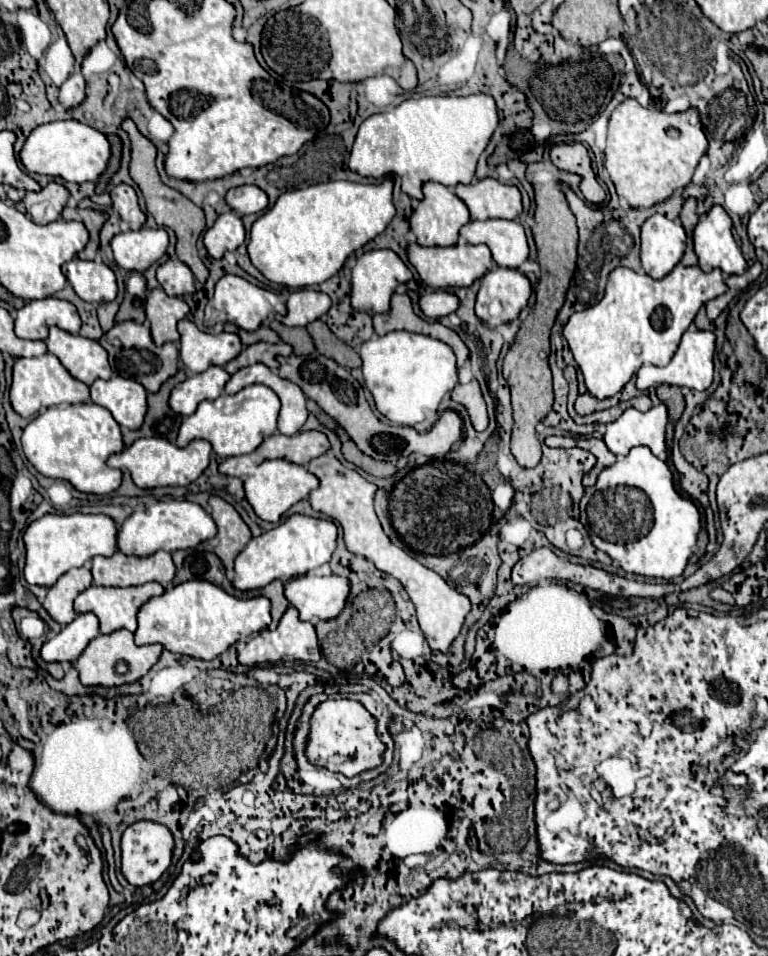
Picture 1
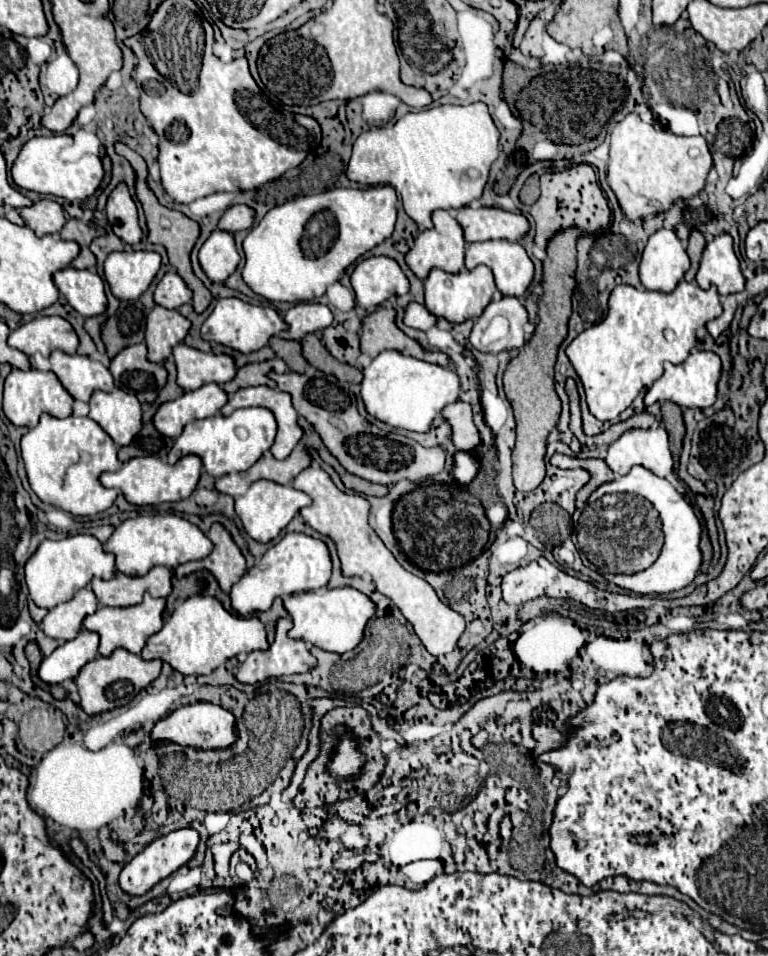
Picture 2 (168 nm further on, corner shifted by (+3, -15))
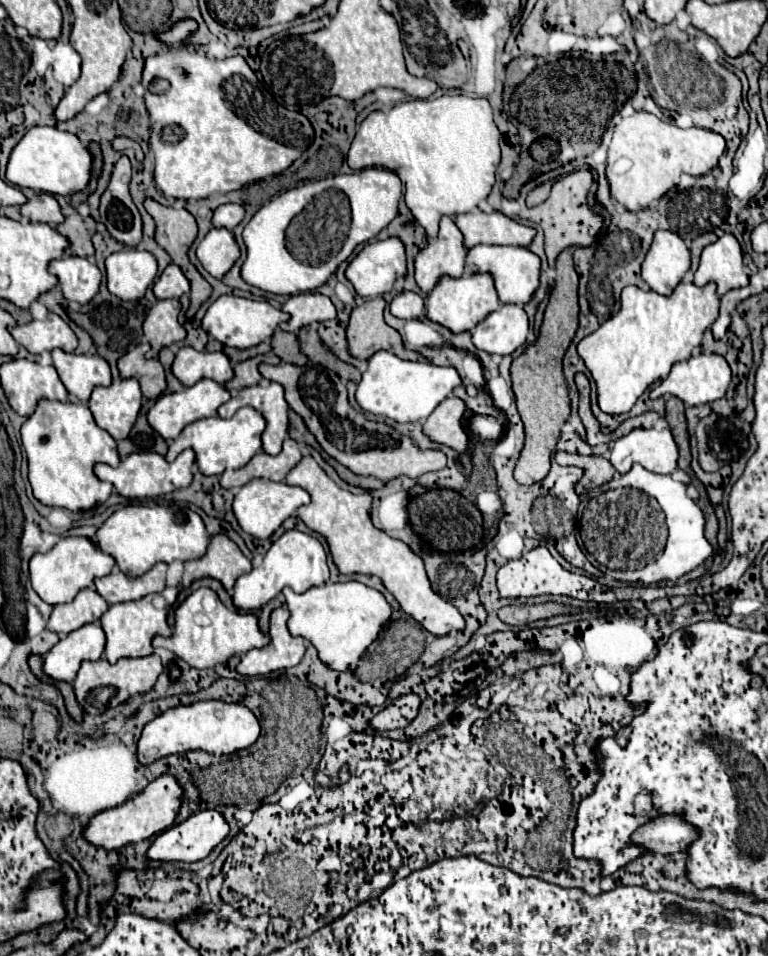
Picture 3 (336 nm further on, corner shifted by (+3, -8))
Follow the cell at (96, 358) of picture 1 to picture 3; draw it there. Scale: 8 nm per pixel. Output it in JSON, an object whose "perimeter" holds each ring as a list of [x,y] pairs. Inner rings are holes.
{"perimeter":[[[54,349],[52,359],[68,393],[80,401],[88,401],[94,387],[108,387],[112,381],[110,365],[98,355],[78,355]]]}

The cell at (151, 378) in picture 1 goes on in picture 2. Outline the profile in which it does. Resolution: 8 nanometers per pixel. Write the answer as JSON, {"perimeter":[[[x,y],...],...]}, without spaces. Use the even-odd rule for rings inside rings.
{"perimeter":[[[146,344],[124,348],[110,362],[110,372],[116,386],[138,396],[140,404],[154,402],[166,384],[166,368],[162,364],[152,364],[146,360]]]}

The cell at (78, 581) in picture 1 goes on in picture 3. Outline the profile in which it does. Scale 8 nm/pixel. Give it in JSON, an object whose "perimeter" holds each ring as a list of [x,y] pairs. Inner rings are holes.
{"perimeter":[[[86,587],[70,603],[54,605],[54,611],[48,619],[48,629],[58,635],[68,635],[82,625],[100,619],[106,609],[108,603],[96,593],[96,589]]]}

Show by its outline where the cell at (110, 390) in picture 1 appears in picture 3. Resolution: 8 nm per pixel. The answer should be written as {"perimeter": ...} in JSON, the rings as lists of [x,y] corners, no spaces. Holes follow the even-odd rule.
{"perimeter":[[[124,379],[110,387],[96,387],[88,401],[96,423],[116,441],[130,435],[142,407],[142,393],[136,379]]]}

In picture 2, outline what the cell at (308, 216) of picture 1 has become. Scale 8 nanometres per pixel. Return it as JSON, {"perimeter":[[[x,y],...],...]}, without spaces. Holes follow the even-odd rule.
{"perimeter":[[[392,186],[370,188],[336,188],[314,196],[300,196],[282,206],[272,208],[258,226],[254,226],[244,238],[246,264],[242,270],[244,282],[252,292],[264,296],[270,302],[304,302],[320,298],[326,288],[342,276],[342,272],[364,252],[384,242],[396,222],[396,192]]]}

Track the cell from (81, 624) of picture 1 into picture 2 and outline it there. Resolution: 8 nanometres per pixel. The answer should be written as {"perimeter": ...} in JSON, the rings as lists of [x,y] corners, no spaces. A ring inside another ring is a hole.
{"perimeter":[[[82,630],[74,640],[60,644],[48,658],[40,664],[40,678],[48,684],[62,684],[64,680],[74,680],[84,664],[98,656],[98,634]]]}

